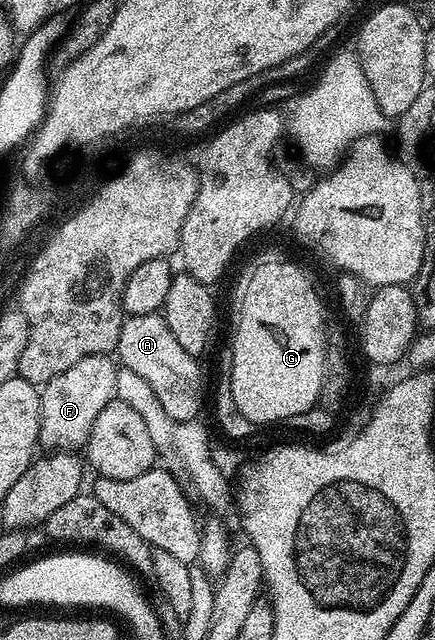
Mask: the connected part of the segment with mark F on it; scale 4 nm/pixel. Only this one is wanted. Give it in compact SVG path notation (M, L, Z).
M111 355L91 356L82 362L76 362L74 366L70 366L70 370L62 370L62 374L44 383L39 389L39 443L41 445L60 444L56 446L67 446L69 449L83 449L88 443L90 430L94 428L94 418L98 418L100 411L110 401L117 399L117 371L117 361Z

